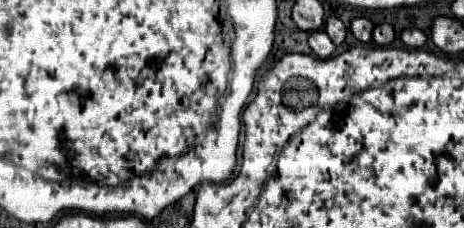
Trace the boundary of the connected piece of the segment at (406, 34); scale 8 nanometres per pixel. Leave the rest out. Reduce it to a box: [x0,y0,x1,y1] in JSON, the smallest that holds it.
[402,28,426,48]

